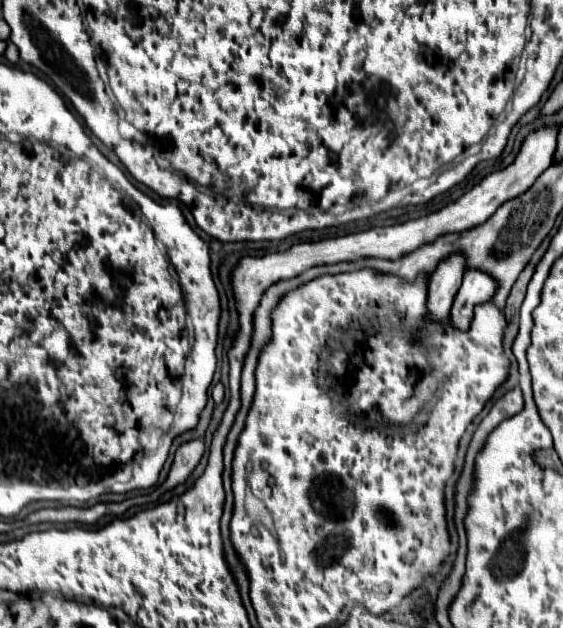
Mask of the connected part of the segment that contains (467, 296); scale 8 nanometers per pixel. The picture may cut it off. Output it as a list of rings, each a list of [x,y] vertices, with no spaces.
[[[469,268],[463,278],[463,286],[455,296],[455,304],[451,308],[451,324],[459,330],[467,330],[473,308],[477,304],[493,300],[499,284],[489,272],[481,272],[479,268]]]

